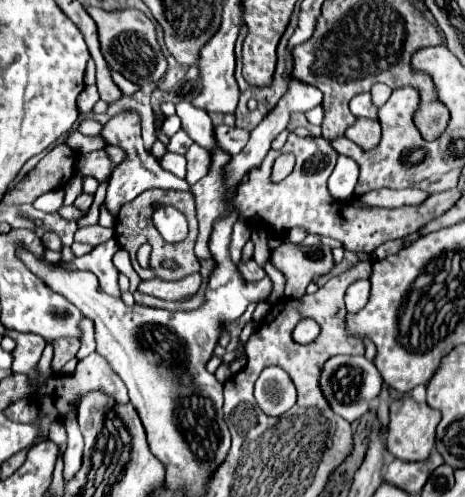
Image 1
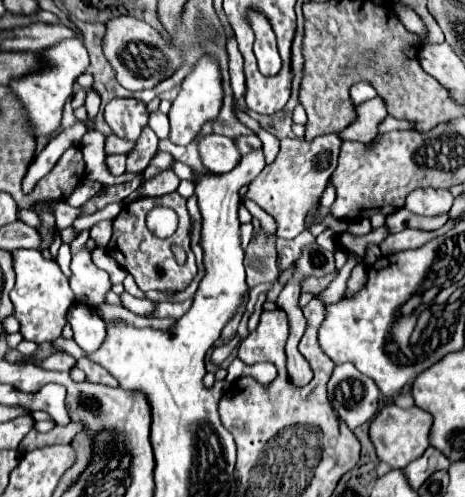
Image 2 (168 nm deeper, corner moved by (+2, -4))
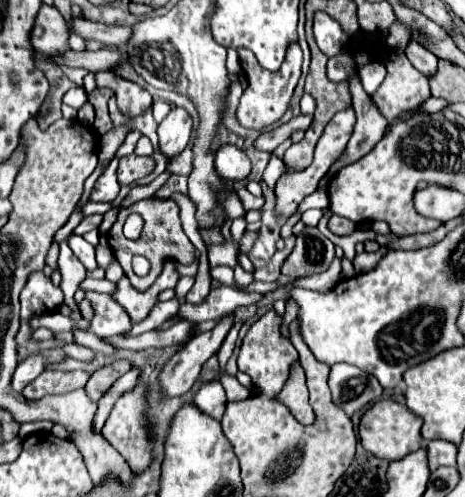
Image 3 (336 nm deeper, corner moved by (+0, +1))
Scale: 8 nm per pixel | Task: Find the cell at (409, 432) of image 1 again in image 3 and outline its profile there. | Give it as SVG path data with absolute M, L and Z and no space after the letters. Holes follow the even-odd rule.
M383 399L373 403L361 417L359 423L359 439L365 451L369 451L371 455L385 459L385 461L397 461L401 457L405 457L407 453L419 449L421 445L421 425L423 421L413 415L405 405L399 405L397 401L391 399Z

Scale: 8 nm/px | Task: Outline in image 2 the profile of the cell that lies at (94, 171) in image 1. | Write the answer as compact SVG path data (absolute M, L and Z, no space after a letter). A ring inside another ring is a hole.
M113 154L113 156L107 156L107 168L113 176L121 176L125 174L125 154Z

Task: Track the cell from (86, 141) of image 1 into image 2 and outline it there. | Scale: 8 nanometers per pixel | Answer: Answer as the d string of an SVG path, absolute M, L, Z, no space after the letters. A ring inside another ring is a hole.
M107 136L105 138L105 152L107 154L127 154L131 148L133 148L135 144L127 144L125 140L121 140L121 138L117 138L117 136Z

